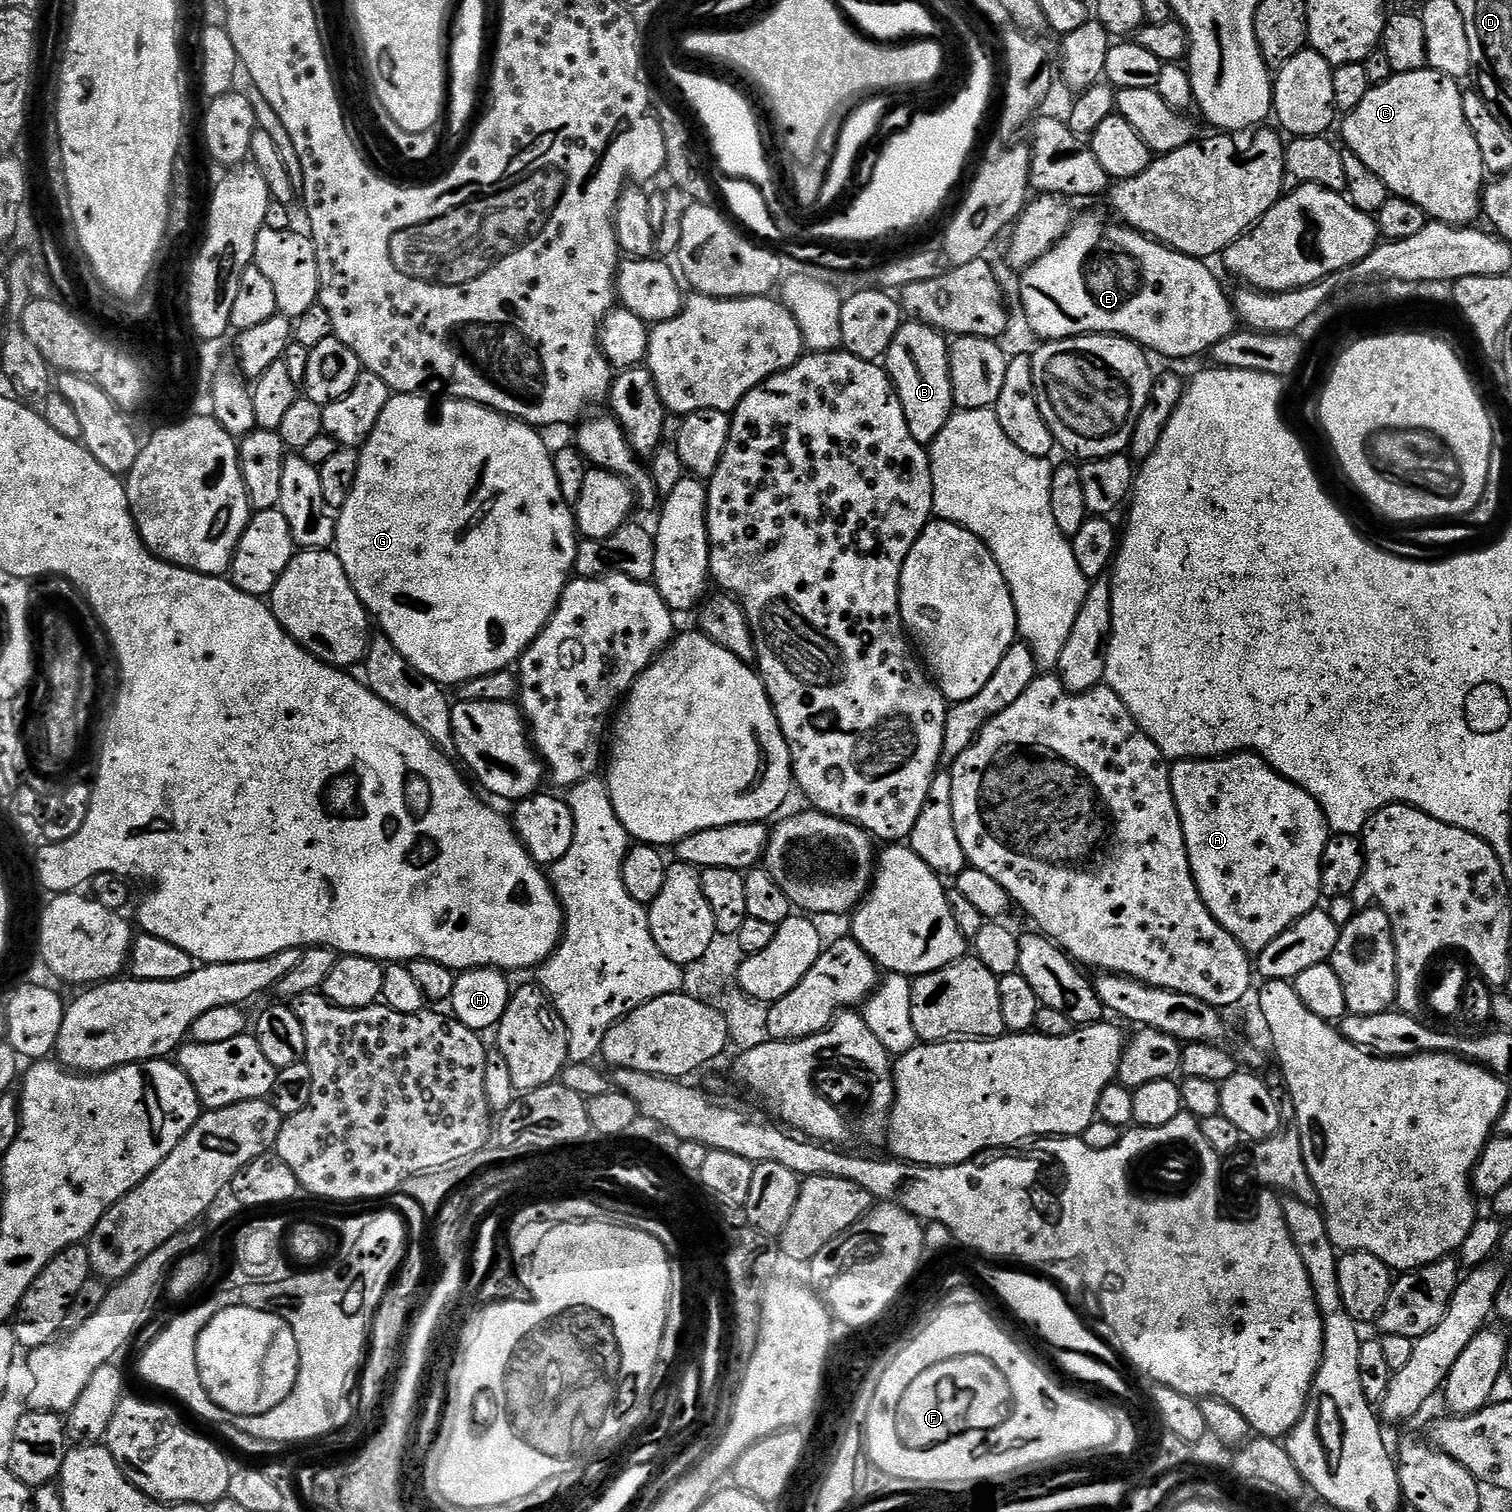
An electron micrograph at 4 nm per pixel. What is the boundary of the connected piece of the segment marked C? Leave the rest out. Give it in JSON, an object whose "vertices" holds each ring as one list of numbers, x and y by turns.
{"vertices":[[1425,66,1419,72,1398,72,1393,74,1390,79,1381,84,1373,84,1371,90,1366,94,1366,98,1362,98,1362,102,1358,102,1358,106,1353,112,1347,113,1343,117,1344,120,1344,140,1347,151,1353,152,1358,158,1362,158,1362,162,1366,162,1366,166,1370,166,1370,170,1374,170,1374,174,1378,174,1378,178,1382,178,1382,182,1386,182,1389,193,1394,196,1401,196,1410,202,1414,202,1414,206,1422,206,1422,210,1433,221,1442,224,1454,224,1457,226,1468,226,1473,223,1472,220,1482,212,1482,197,1486,187,1486,169,1482,162,1482,150,1478,150,1478,138,1474,138,1474,130,1470,130,1470,122,1466,122,1466,110,1464,109,1464,92,1461,85,1457,81,1451,80,1446,74,1434,72,1431,68]]}

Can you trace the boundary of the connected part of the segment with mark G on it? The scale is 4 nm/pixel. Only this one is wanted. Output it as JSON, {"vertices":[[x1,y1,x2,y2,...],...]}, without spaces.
{"vertices":[[396,394,390,402,386,402,386,410,382,410,378,426,374,426,370,438,359,449,358,478,354,482,354,490,350,490,350,498,346,498,343,508,338,512,334,551,358,598,368,609,369,617,374,618,379,631,388,637,388,641,423,676,429,676,441,686,459,686,486,674,511,669,524,651,536,641,540,631,556,613,560,596,573,575,578,529,573,505,562,498,562,490,554,474,553,453,550,448,548,452,543,438,539,436,541,433,533,425,515,420,512,416,504,416,493,408,476,404,472,400,444,398,437,406,436,413,432,413,432,404,428,398,424,394]]}

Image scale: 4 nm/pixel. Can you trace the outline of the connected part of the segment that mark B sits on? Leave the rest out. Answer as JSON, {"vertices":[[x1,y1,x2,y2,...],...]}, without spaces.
{"vertices":[[909,319,901,324,898,334,894,334,886,357,886,371,902,402,906,426,910,426,910,434,914,434,917,442,925,446,942,434,942,426,946,426,954,411,949,347,945,333,921,324,919,320]]}

